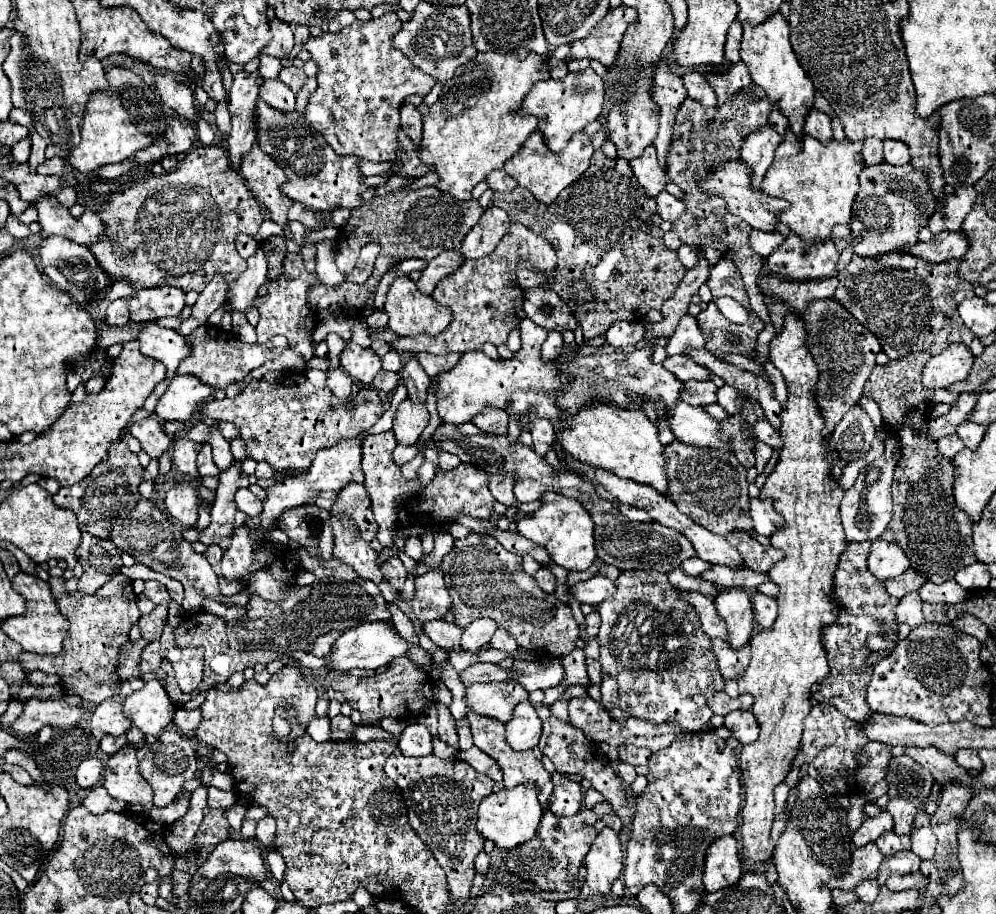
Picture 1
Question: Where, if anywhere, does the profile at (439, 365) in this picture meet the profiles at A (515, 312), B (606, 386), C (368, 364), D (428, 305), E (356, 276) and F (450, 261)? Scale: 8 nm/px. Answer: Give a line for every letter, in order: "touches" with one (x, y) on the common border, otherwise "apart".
A: touches (438, 354)
B: touches (451, 368)
C: apart
D: apart
E: apart
F: apart

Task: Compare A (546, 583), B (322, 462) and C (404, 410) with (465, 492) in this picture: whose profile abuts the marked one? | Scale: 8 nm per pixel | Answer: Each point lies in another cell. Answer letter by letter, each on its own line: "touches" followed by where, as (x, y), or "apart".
A: apart
B: touches (360, 461)
C: touches (394, 435)

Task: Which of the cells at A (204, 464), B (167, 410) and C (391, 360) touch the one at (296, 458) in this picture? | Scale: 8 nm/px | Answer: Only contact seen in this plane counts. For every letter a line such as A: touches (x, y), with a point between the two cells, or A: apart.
A: apart
B: touches (204, 402)
C: apart

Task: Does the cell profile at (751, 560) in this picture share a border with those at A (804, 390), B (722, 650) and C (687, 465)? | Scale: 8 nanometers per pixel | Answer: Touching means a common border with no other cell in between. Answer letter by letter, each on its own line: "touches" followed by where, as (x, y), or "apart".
A: touches (774, 564)
B: apart
C: touches (738, 530)

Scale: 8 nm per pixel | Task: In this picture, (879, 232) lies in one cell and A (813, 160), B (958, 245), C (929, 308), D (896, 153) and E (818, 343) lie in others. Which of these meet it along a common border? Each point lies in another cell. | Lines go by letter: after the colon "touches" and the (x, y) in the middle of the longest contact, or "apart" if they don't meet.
A: touches (855, 195)
B: touches (908, 245)
C: touches (878, 254)
D: touches (895, 164)
E: apart

